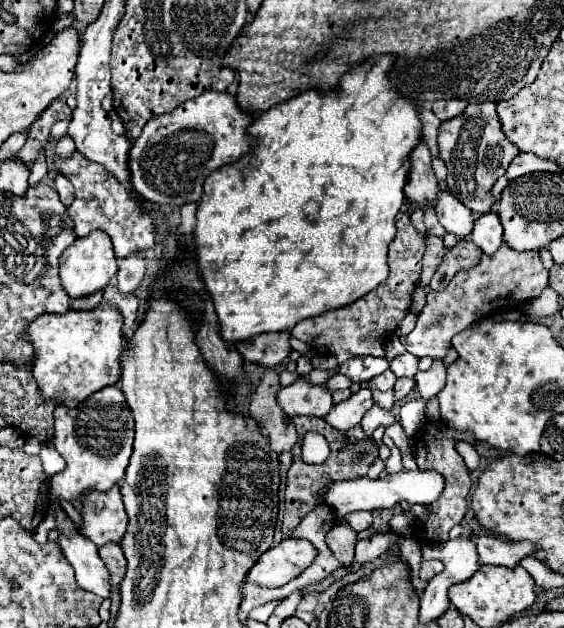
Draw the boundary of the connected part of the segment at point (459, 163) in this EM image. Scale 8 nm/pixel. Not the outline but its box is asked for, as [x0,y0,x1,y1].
[438,102,520,214]

